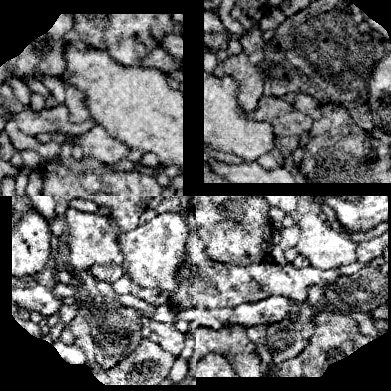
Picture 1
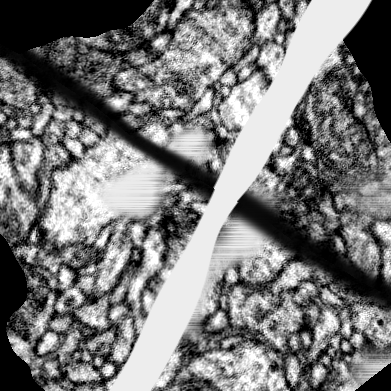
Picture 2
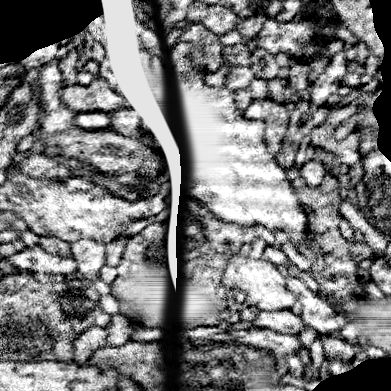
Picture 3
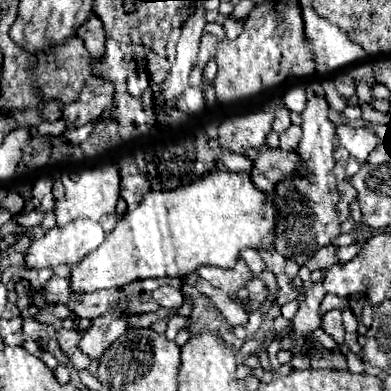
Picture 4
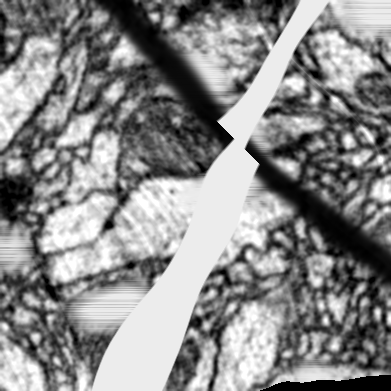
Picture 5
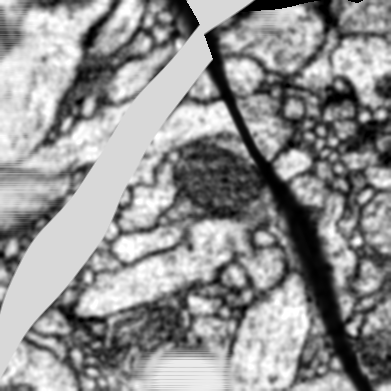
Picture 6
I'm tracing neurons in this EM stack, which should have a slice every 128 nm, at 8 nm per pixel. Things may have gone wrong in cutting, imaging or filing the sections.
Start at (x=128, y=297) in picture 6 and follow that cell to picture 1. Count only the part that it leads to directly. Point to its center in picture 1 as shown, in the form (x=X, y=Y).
(x=137, y=106)

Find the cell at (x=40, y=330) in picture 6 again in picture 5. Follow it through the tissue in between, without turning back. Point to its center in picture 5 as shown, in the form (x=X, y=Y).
(x=25, y=318)

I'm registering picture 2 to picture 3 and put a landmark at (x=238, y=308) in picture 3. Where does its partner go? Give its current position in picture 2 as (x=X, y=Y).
(x=288, y=155)

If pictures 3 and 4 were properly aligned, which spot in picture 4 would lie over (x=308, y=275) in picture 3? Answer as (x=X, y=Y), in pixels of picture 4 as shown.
(x=74, y=264)

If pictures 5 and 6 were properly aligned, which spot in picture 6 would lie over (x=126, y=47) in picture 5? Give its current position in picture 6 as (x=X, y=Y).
(x=155, y=61)

